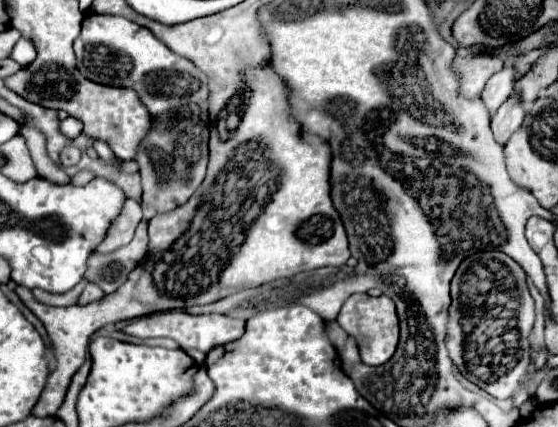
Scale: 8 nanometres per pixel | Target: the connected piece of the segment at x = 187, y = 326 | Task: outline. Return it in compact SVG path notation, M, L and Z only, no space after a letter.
M173 309L173 311L159 311L147 317L141 317L137 321L133 321L131 325L125 327L125 333L135 335L135 337L171 337L179 343L181 349L193 347L199 349L203 353L209 353L213 347L231 343L235 339L239 339L245 333L245 321L241 319L233 319L227 315L191 315L185 309Z

